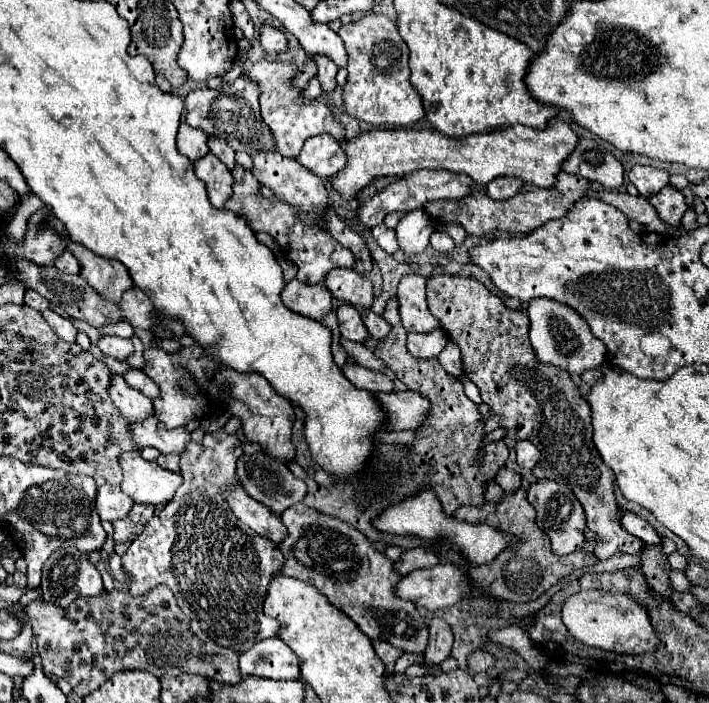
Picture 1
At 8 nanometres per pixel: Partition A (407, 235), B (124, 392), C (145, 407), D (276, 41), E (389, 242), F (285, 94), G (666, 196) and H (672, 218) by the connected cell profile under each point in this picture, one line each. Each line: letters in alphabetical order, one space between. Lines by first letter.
A
B C
D
E
F
G H

